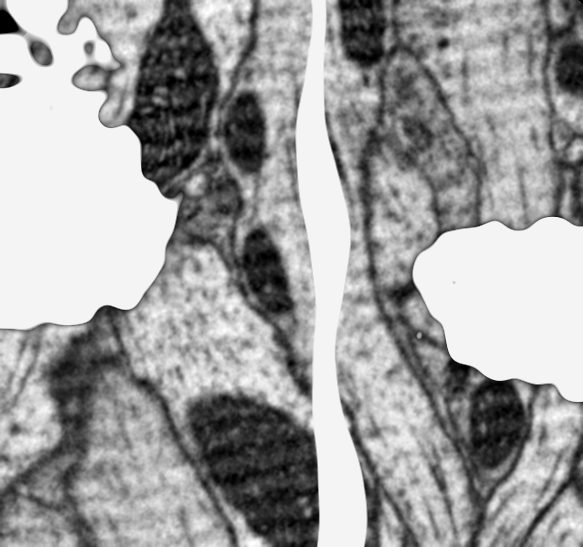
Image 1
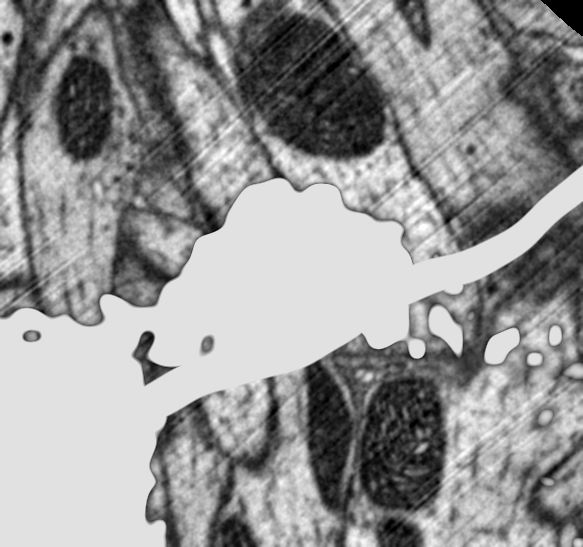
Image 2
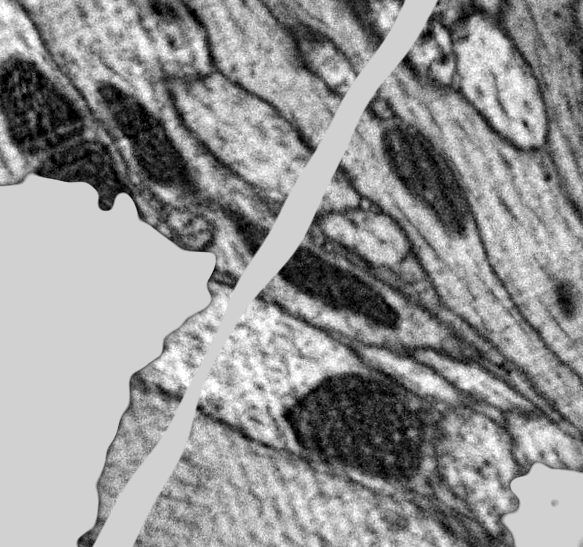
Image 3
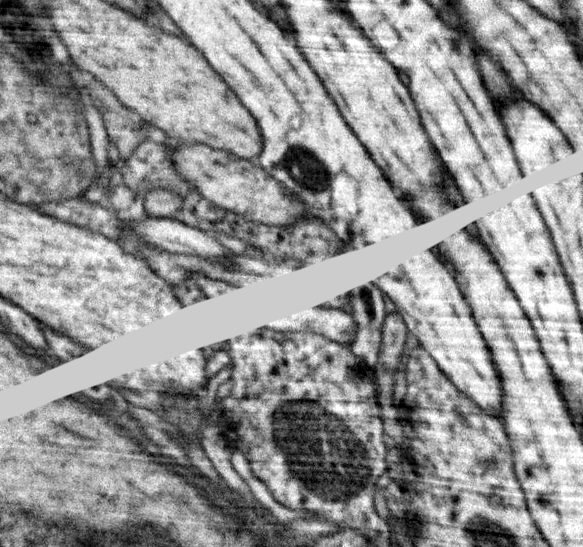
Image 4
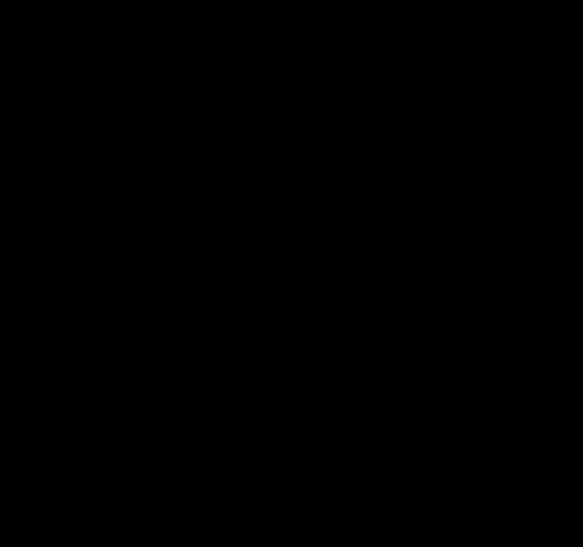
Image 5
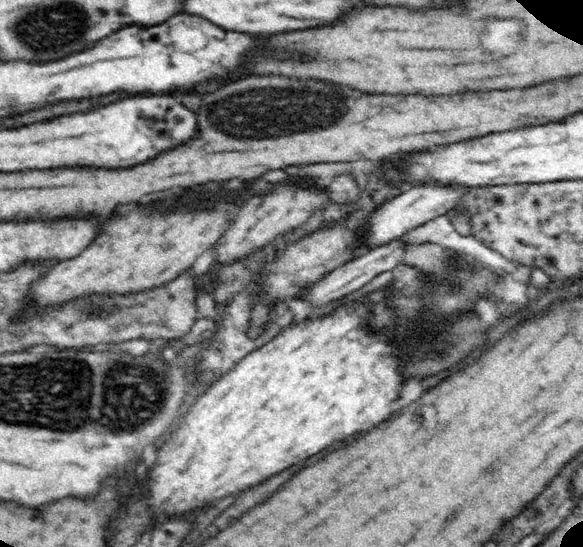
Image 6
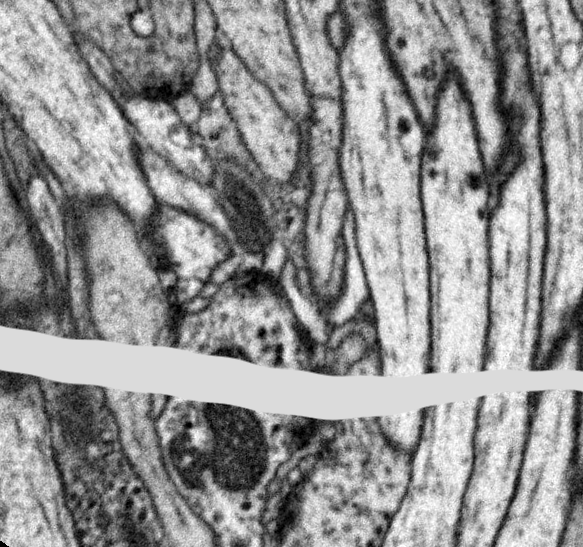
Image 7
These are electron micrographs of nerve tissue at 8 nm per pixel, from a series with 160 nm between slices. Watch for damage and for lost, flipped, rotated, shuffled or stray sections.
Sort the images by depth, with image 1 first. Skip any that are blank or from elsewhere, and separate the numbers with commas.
1, 2, 3, 6, 4, 7

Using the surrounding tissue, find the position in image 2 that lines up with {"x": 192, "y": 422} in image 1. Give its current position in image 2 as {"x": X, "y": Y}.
{"x": 363, "y": 108}

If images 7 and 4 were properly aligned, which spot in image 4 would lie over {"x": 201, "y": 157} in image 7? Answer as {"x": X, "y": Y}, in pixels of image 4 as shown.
{"x": 156, "y": 221}

